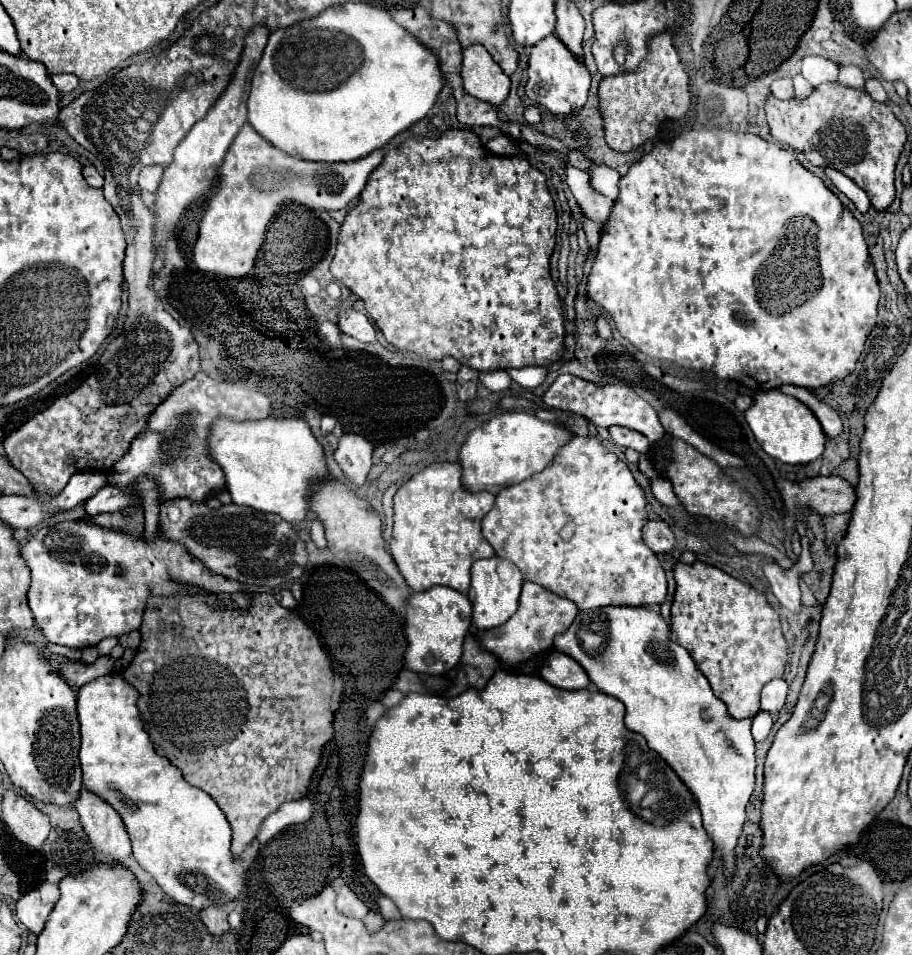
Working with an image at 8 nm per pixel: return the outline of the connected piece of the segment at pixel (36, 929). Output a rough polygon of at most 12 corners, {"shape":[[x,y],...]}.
{"shape":[[39,891],[17,901],[15,915],[31,933],[41,933],[53,905]]}

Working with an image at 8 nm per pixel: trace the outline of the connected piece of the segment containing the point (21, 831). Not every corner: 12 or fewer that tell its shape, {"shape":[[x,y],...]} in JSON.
{"shape":[[15,791],[3,795],[11,835],[41,849],[49,817]]}

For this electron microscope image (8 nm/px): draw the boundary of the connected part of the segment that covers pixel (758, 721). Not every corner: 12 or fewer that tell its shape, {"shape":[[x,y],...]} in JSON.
{"shape":[[759,711],[753,717],[753,739],[763,741],[771,731],[771,715]]}

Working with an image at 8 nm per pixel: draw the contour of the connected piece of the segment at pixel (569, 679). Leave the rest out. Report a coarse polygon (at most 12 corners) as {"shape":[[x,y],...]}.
{"shape":[[553,651],[541,677],[559,689],[587,689],[573,657]]}

